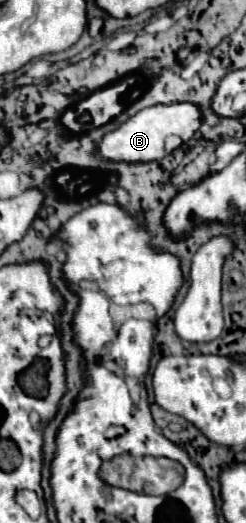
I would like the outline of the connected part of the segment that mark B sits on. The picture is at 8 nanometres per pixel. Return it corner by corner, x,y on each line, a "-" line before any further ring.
175,102
175,104
155,104
143,108
133,118
123,122
117,130
107,132
99,144
99,154
107,160
117,162
153,162
161,160
165,152
165,138
179,136
187,142
201,126
201,110
197,104
191,102

